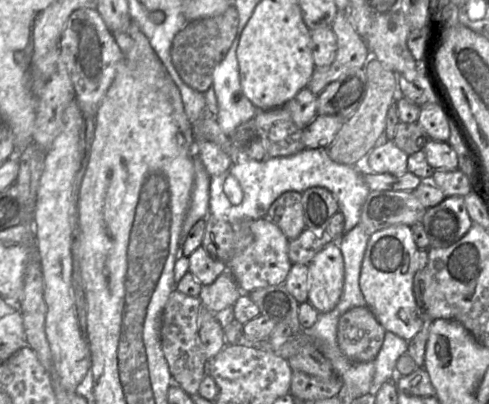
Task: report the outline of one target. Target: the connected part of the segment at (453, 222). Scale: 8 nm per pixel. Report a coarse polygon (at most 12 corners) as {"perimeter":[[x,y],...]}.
{"perimeter":[[464,197],[426,210],[430,247],[459,241],[473,222]]}

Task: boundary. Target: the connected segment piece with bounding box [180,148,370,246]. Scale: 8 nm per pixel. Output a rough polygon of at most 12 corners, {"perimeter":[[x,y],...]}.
{"perimeter":[[327,148],[236,160],[211,177],[194,156],[180,234],[208,215],[265,217],[283,193],[324,187],[344,234],[370,193],[364,167]]}

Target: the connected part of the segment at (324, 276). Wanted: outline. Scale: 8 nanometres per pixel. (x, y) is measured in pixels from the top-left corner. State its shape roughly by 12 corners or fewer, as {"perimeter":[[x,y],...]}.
{"perimeter":[[325,246],[308,264],[308,302],[327,313],[338,304],[344,261]]}

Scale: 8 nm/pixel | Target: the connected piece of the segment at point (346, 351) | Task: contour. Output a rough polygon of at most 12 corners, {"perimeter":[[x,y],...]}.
{"perimeter":[[368,306],[346,311],[337,342],[355,362],[374,361],[386,330]]}

